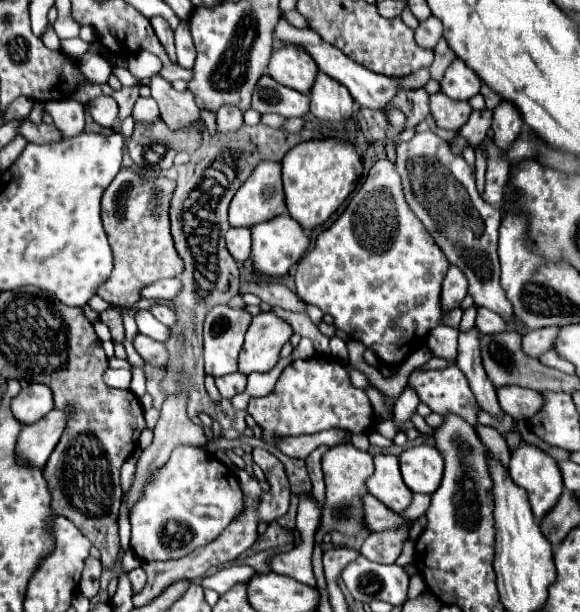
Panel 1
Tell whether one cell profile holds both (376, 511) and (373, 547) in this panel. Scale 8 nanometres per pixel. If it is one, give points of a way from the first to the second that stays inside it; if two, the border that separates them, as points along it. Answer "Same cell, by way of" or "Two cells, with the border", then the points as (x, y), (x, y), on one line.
Two cells, with the border (367, 532), (381, 532), (382, 530), (401, 527), (401, 525), (407, 523), (408, 520)

